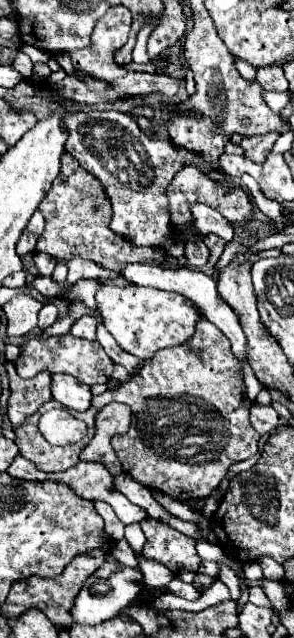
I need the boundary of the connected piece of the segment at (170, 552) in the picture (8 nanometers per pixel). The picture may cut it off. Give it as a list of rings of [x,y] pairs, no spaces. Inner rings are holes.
[[[146,518],[144,522],[140,522],[140,526],[146,536],[142,550],[144,558],[164,564],[172,574],[198,572],[200,556],[196,554],[194,538],[184,536],[182,532],[156,518]]]

